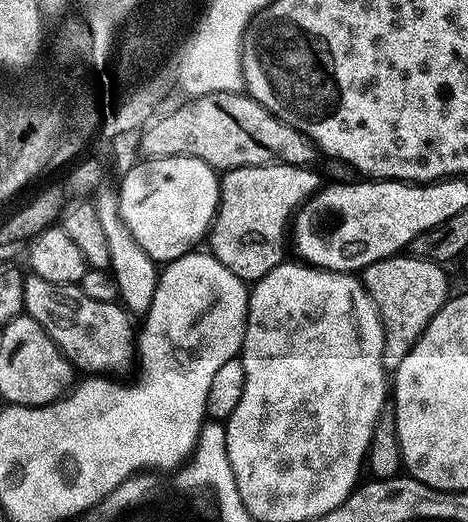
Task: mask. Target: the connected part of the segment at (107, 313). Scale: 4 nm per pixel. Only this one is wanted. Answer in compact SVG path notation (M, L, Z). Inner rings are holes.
M32 275L25 286L26 315L32 316L64 356L83 374L102 374L115 378L118 372L132 371L137 360L137 328L133 317L122 303L93 301L79 286L63 287Z

